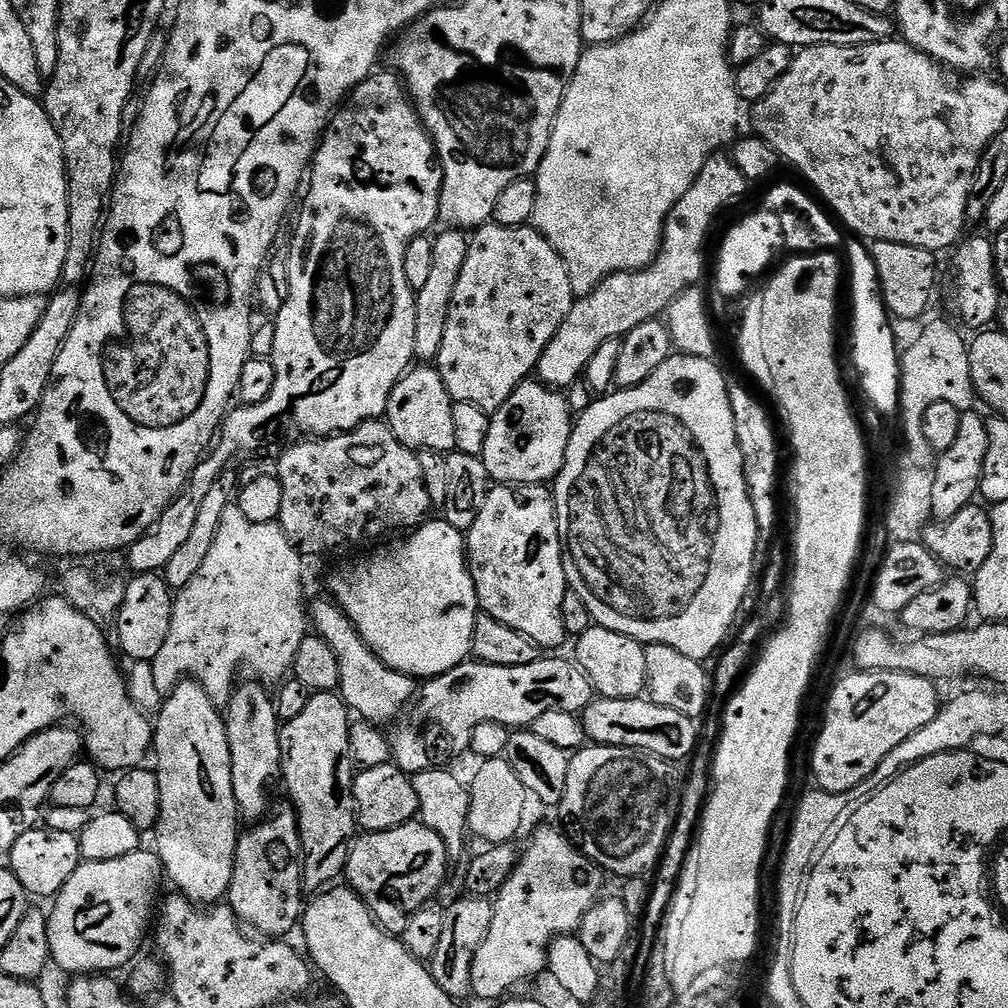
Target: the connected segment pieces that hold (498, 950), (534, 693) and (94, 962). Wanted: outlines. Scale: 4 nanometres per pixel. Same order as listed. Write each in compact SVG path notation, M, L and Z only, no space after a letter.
M559 827L538 829L533 834L528 849L517 859L516 869L510 873L508 881L494 897L490 930L482 946L478 946L470 970L471 995L476 995L480 1000L499 1001L507 997L511 993L508 991L518 987L523 980L531 981L545 971L548 966L548 948L552 941L579 929L582 918L601 899L605 891L604 879L606 876L601 868L586 859Z
M541 658L530 662L530 666L494 666L479 662L465 662L446 674L431 677L425 683L428 685L425 688L423 685L419 689L414 703L407 709L406 714L401 715L391 725L392 733L387 733L391 759L400 769L409 774L443 769L460 754L471 749L474 726L482 726L482 722L498 722L510 730L524 730L532 725L534 718L539 718L541 714L546 714L550 710L583 713L594 699L592 684L583 670L571 659L568 660Z
M137 850L110 862L81 862L78 870L70 874L70 882L62 886L60 893L54 897L53 904L56 905L48 912L53 965L57 964L62 971L72 972L71 974L112 974L115 973L115 968L128 963L131 965L137 959L136 951L144 940L144 931L147 928L149 931L158 904L156 895L160 892L160 878L162 880L162 867L157 853L144 851Z

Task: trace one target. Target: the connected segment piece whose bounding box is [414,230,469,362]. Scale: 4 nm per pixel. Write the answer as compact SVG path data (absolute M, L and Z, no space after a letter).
M444 230L433 239L434 271L428 281L416 292L414 310L414 357L420 362L435 361L442 350L442 338L446 334L446 318L454 298L454 286L458 286L458 274L462 274L462 262L466 262L469 237L460 230Z

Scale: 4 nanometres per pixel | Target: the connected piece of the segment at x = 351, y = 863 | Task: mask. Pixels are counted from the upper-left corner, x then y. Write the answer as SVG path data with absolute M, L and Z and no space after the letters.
M413 822L394 830L357 835L348 852L346 880L352 891L366 902L368 911L384 931L403 934L410 917L443 886L448 864L447 846L439 834L421 822Z

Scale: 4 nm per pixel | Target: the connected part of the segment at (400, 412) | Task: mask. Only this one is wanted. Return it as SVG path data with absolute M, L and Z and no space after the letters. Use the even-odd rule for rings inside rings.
M416 366L401 376L388 399L386 423L402 442L402 446L413 452L439 452L447 454L455 449L454 410L452 395L446 390L439 371L432 366ZM420 367L420 368L419 368Z

